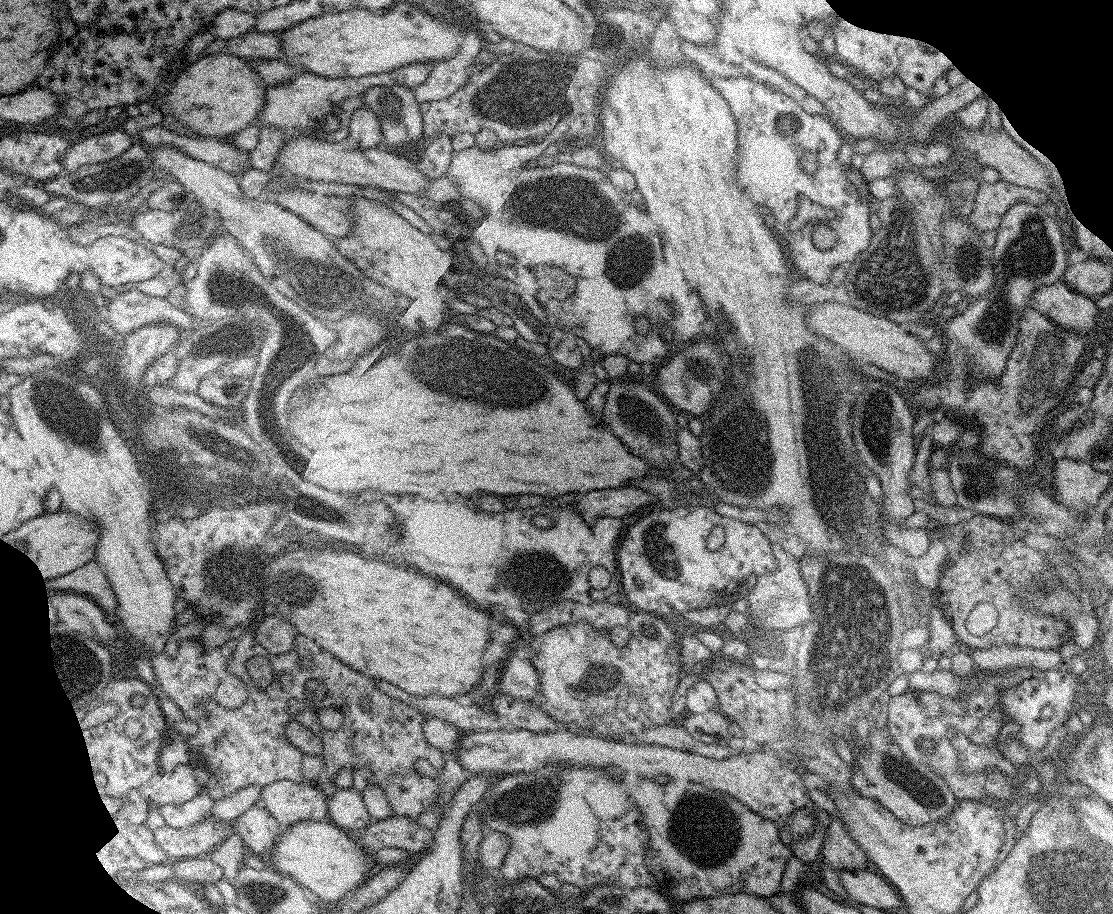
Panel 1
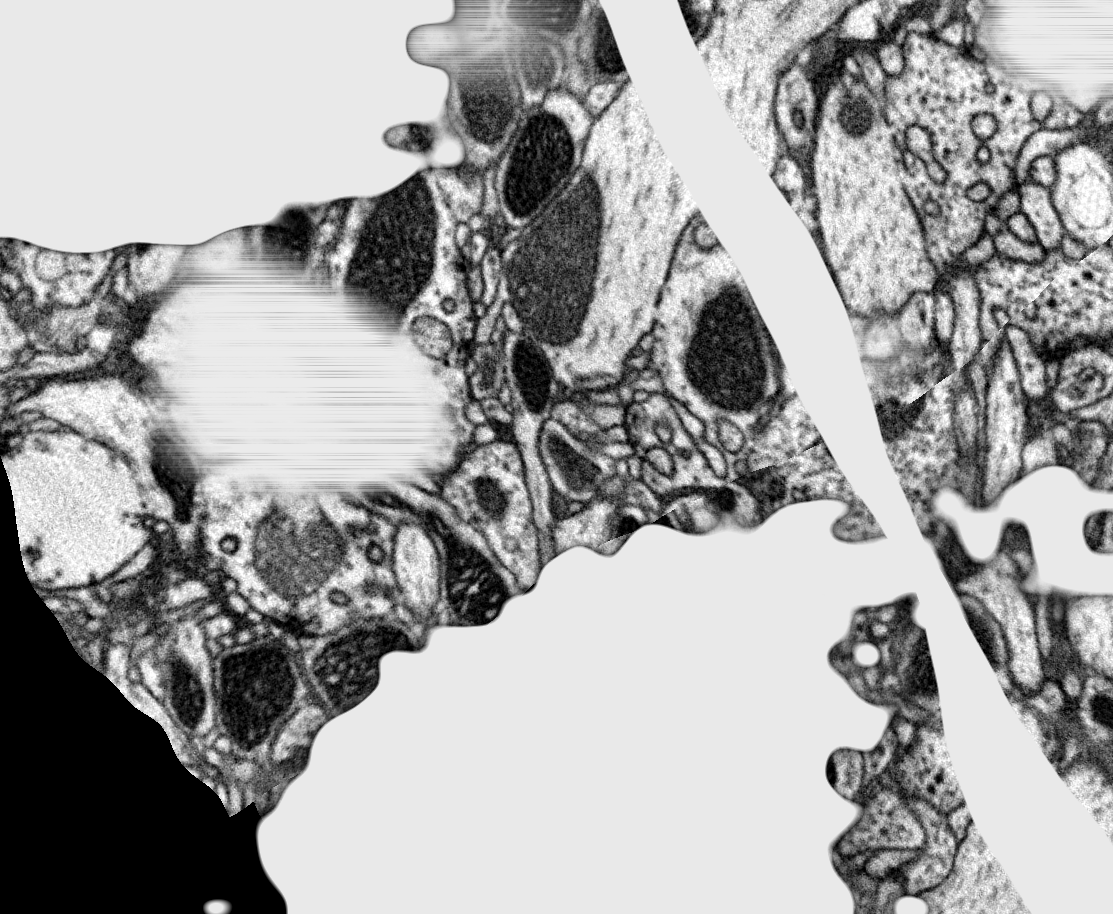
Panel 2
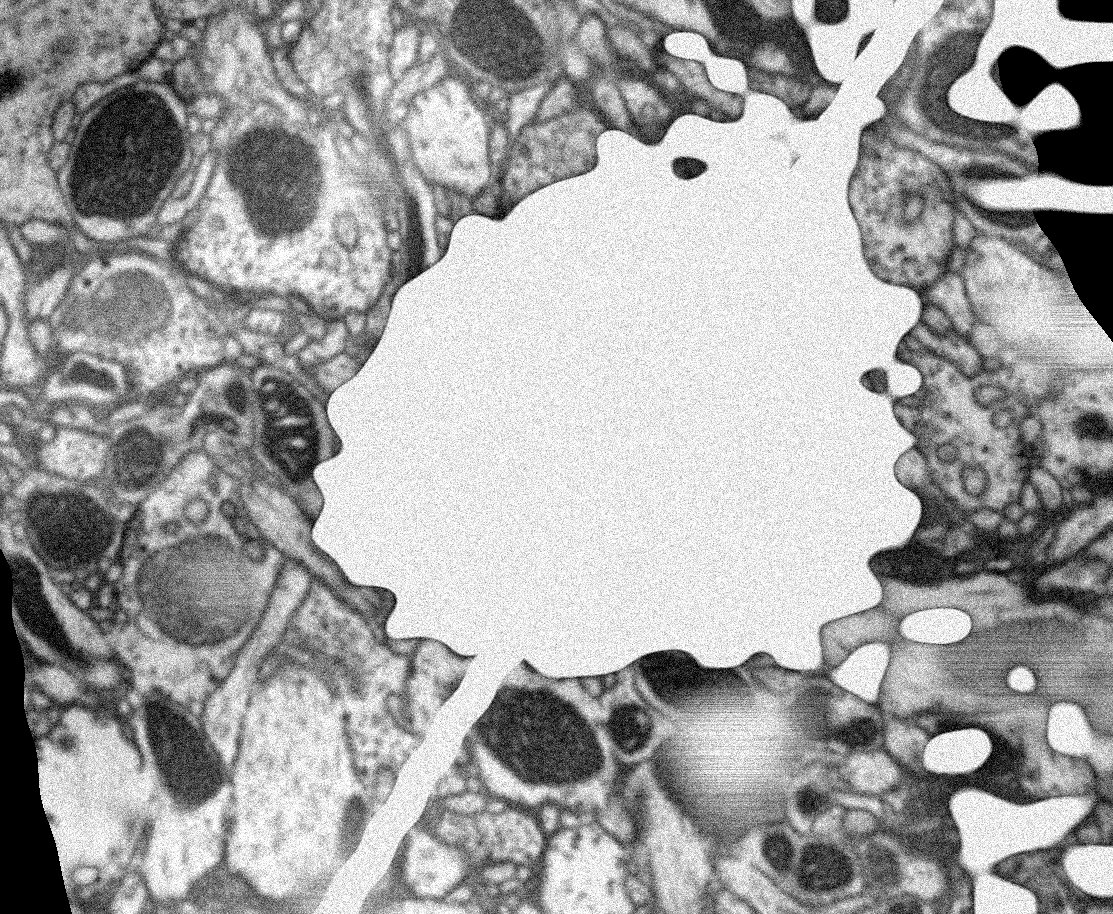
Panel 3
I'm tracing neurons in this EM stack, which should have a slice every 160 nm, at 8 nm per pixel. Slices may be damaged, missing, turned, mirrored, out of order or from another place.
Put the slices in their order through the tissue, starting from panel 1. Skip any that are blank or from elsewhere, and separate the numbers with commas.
1, 2, 3

